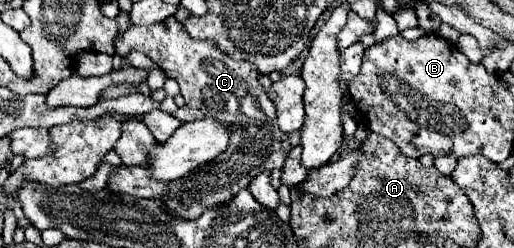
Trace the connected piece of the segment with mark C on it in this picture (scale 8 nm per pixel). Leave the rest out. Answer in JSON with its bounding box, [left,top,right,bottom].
[115,16,291,220]

